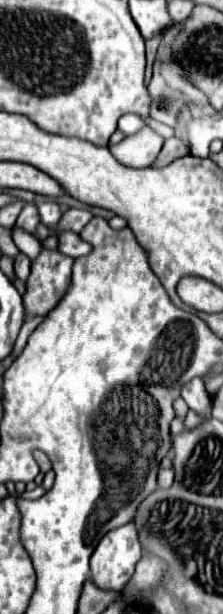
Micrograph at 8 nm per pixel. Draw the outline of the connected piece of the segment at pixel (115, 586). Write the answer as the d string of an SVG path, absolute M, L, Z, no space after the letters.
M127 523L123 527L117 527L117 529L109 531L95 547L95 551L91 555L91 579L101 589L121 591L125 587L125 583L131 579L139 557L141 557L141 543L137 539L135 523Z

